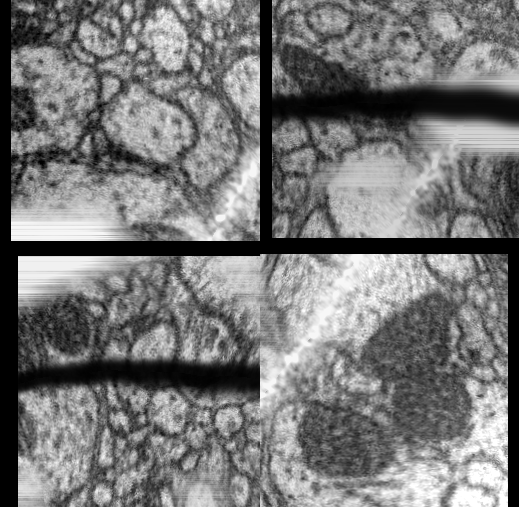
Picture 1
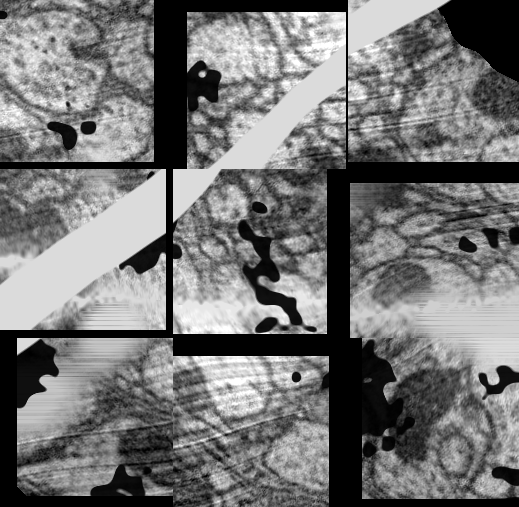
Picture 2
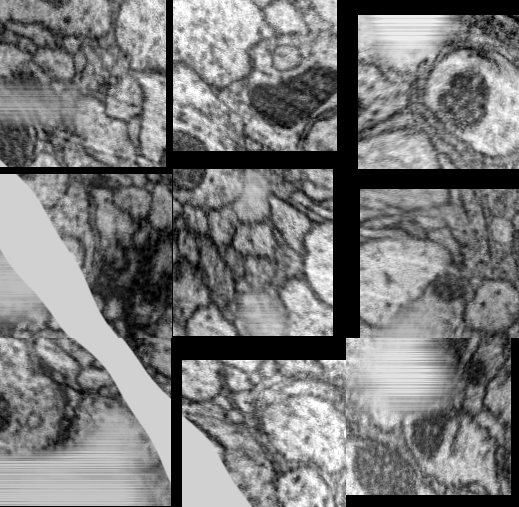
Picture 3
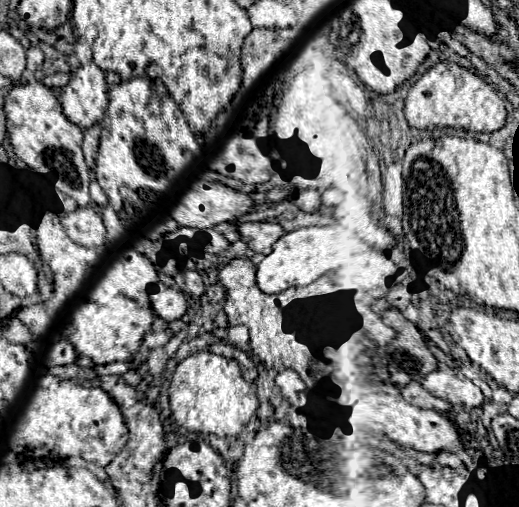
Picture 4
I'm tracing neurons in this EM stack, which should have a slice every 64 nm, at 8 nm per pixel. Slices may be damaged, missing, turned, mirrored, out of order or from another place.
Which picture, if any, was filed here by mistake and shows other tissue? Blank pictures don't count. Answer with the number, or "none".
none

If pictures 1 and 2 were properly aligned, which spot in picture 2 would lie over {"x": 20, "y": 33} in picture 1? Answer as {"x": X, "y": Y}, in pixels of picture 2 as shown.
{"x": 407, "y": 42}

